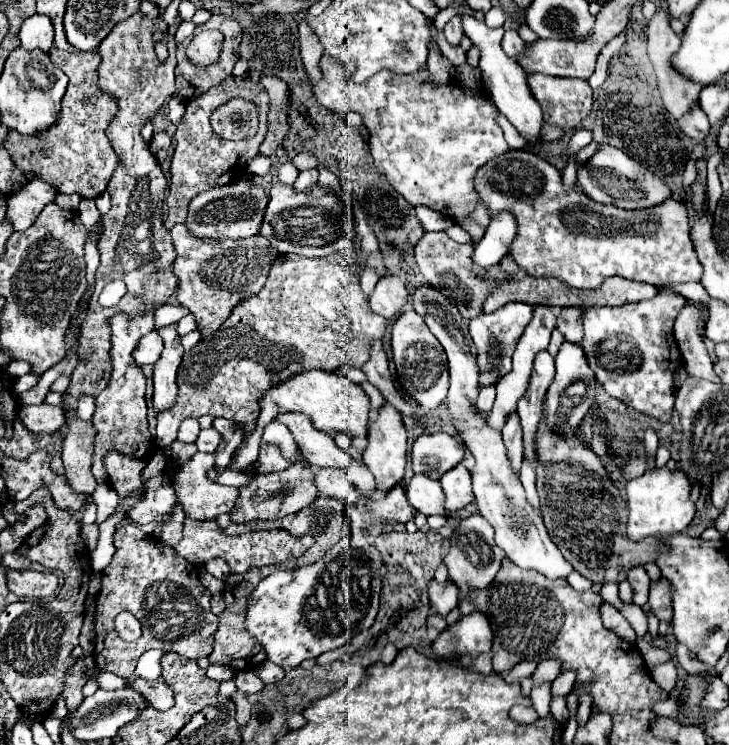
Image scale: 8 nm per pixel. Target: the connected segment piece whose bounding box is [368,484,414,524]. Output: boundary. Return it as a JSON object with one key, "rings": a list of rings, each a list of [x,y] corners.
{"rings":[[[400,484],[394,486],[386,496],[368,502],[368,510],[372,510],[372,514],[380,520],[392,520],[392,522],[402,522],[402,524],[414,520],[414,510],[408,504],[406,494]]]}

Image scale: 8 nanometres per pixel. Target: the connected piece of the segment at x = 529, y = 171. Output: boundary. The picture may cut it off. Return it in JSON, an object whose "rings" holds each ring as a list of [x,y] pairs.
{"rings":[[[510,150],[486,162],[474,176],[474,190],[478,194],[478,204],[486,206],[490,218],[496,218],[502,210],[514,214],[518,230],[510,246],[510,256],[526,274],[556,278],[578,290],[598,288],[610,276],[642,280],[658,288],[666,284],[700,282],[702,278],[702,264],[690,242],[686,204],[674,198],[666,198],[666,202],[646,210],[622,210],[610,204],[598,204],[576,188],[564,188],[560,170],[528,150]]]}

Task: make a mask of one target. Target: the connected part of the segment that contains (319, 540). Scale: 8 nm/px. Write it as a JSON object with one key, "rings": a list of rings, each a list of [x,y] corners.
{"rings":[[[318,496],[304,510],[304,514],[310,516],[308,532],[314,536],[314,546],[310,546],[310,550],[306,550],[306,554],[302,554],[300,558],[288,562],[288,566],[302,566],[320,560],[326,550],[340,540],[340,532],[348,530],[346,506],[336,498]]]}

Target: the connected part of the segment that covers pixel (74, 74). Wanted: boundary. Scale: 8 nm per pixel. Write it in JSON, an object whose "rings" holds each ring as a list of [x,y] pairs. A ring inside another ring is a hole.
{"rings":[[[52,46],[48,54],[52,62],[62,68],[64,74],[70,78],[68,90],[62,98],[58,122],[54,122],[50,130],[32,136],[24,136],[10,130],[4,148],[12,156],[16,168],[26,176],[26,180],[40,178],[44,182],[50,182],[50,186],[54,186],[62,194],[80,194],[82,198],[96,198],[106,190],[112,172],[118,164],[118,156],[112,150],[110,140],[106,138],[106,128],[110,126],[110,120],[114,120],[118,106],[114,98],[98,86],[96,68],[100,56],[96,52],[72,54]],[[42,150],[46,152],[46,156],[42,156]]]}

